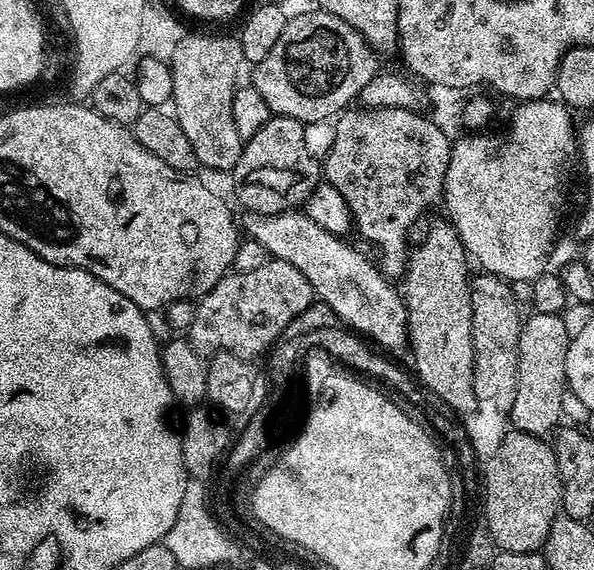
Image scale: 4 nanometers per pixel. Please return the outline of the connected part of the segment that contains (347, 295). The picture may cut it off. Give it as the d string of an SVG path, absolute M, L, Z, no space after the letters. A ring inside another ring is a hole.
M294 209L278 213L277 215L246 214L243 219L243 231L246 236L259 245L263 245L265 251L269 252L274 259L287 261L287 265L295 265L303 277L313 287L313 294L318 300L321 299L338 315L340 322L346 328L368 337L378 348L402 347L407 343L409 333L409 314L405 308L405 301L400 290L393 288L394 280L380 271L378 264L369 259L361 251L356 251L342 236L332 235L322 226L317 225L304 210Z

